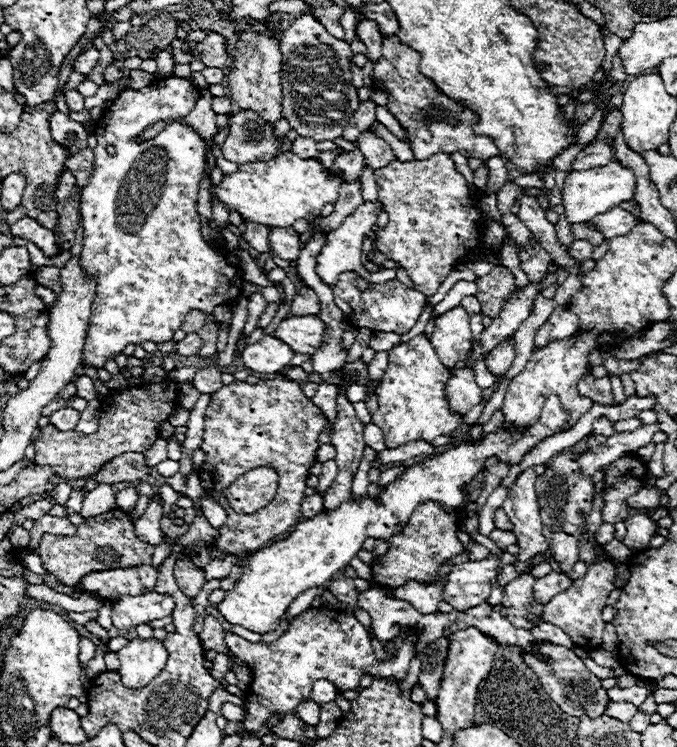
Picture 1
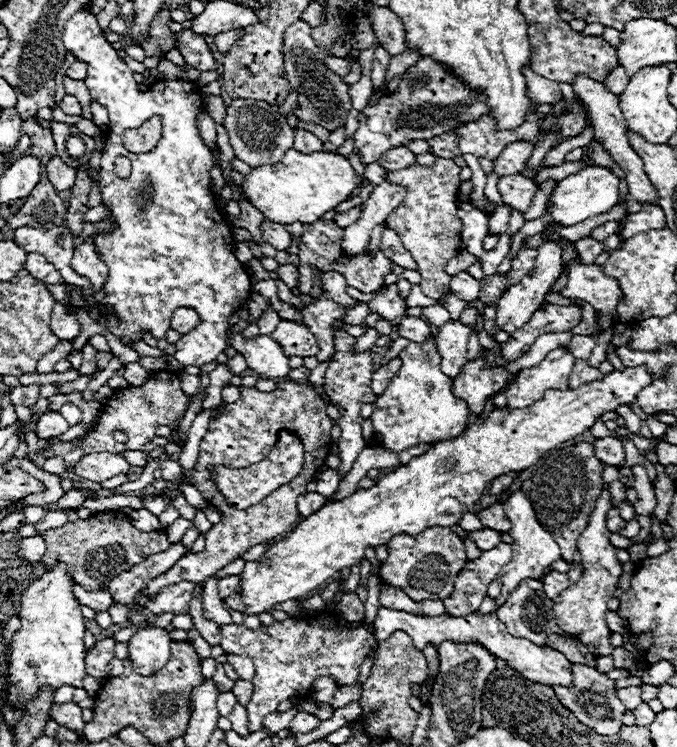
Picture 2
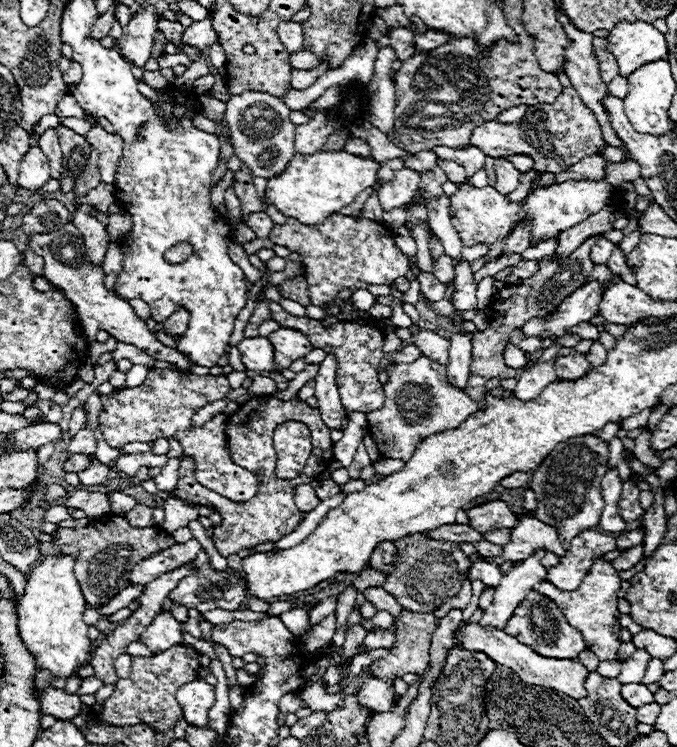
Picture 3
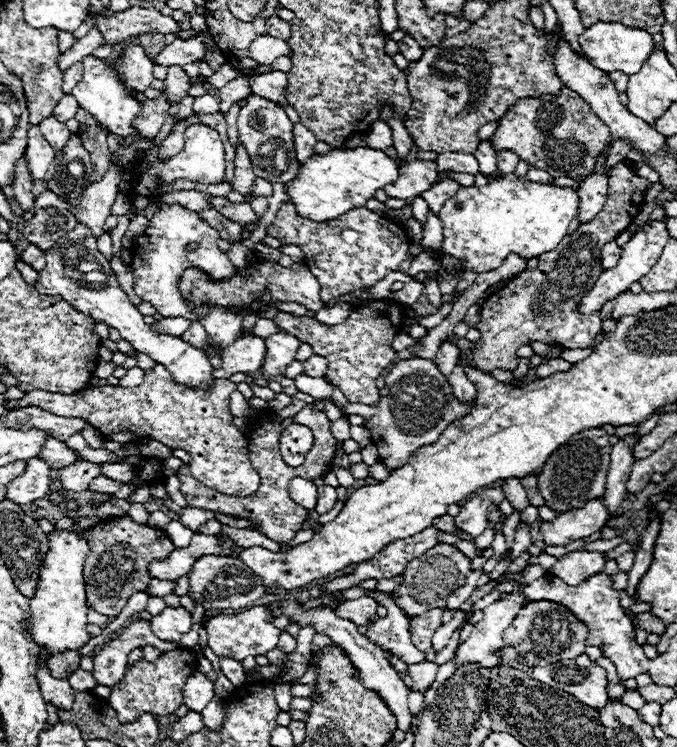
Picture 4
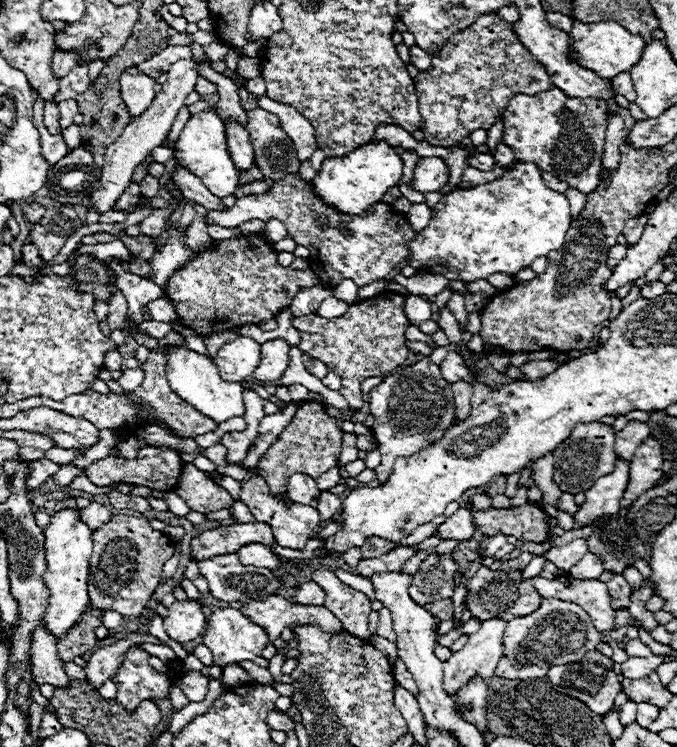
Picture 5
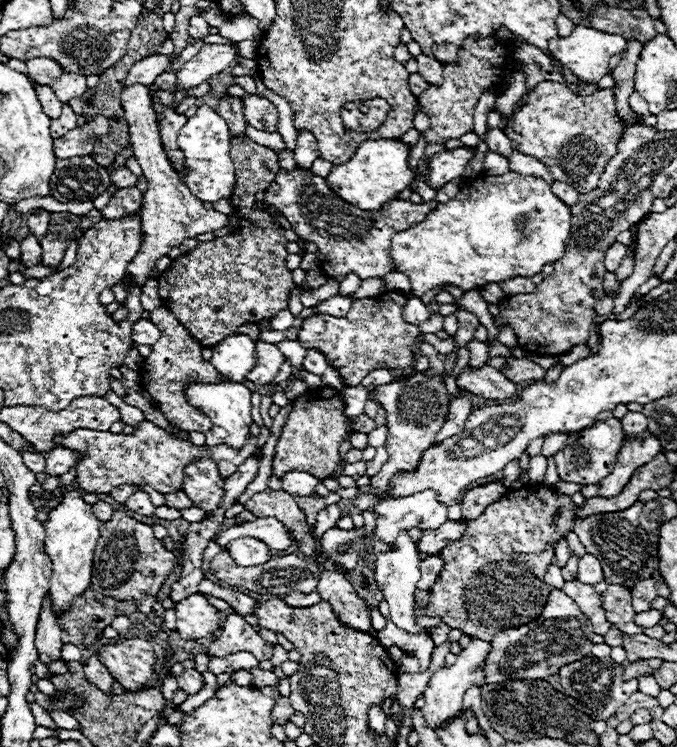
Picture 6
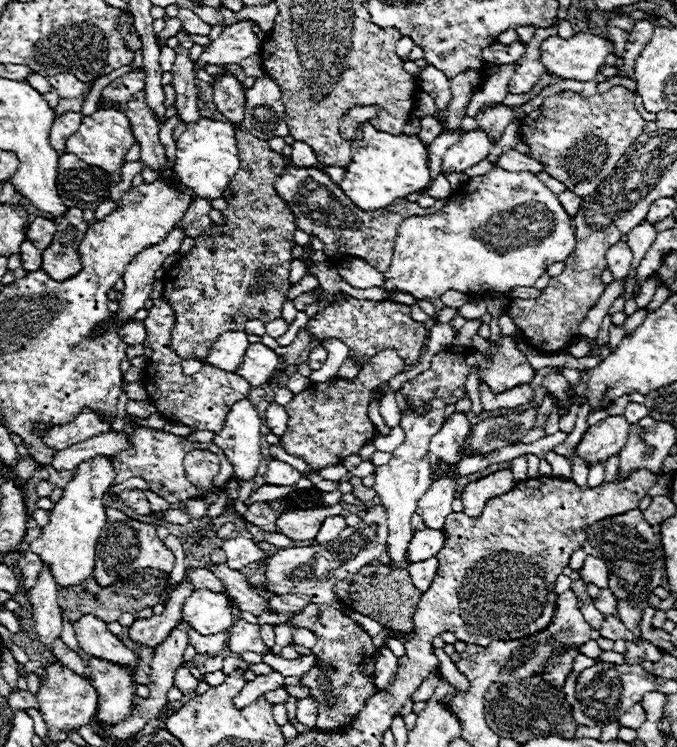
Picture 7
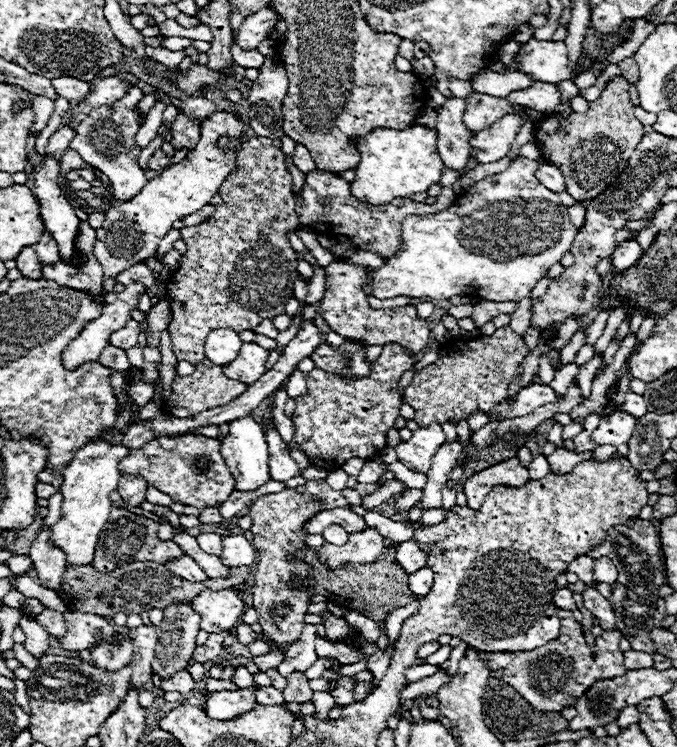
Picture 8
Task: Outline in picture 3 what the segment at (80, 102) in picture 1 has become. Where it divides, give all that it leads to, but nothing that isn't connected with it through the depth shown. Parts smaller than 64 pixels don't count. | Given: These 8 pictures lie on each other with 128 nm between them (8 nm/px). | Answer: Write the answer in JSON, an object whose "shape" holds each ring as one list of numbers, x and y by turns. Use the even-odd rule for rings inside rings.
{"shape":[[72,94,64,96,64,100,60,100,56,112,54,112,58,118,82,118,82,120,88,121,92,126,98,124,98,121,86,114,74,100]]}

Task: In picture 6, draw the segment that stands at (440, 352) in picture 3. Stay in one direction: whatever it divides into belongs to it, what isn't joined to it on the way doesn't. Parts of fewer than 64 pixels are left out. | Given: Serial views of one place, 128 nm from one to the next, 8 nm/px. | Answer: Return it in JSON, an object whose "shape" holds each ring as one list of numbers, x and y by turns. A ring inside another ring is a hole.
{"shape":[[484,366,480,370,466,368,456,380,458,386,484,400,508,400,516,396,516,384,504,378,496,368]]}

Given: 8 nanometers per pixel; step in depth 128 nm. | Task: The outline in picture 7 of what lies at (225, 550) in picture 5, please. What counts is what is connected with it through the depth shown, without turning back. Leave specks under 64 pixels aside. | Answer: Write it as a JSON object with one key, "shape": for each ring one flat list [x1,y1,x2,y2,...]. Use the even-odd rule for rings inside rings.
{"shape":[[340,504,332,508,314,508,314,510,296,510,280,516,278,528,284,536,292,540,312,540,316,538,322,522,328,516,342,516,344,508]]}

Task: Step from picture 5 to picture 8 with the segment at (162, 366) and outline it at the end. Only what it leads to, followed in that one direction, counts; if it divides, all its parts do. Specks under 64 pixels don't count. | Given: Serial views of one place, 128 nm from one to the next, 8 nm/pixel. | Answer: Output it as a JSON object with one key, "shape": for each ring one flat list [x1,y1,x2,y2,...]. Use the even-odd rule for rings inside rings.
{"shape":[[160,300,148,314,148,322,150,322,150,328,148,328,148,346,158,346,160,342,160,332,170,324,170,318,172,318,172,310,170,310,170,304,166,300],[210,360,208,362,200,362,196,365,194,374,190,376,184,376,184,378,174,378,174,384,172,384,172,396,164,402,164,414,168,416,176,416,176,418,188,418,188,416,194,416,202,410,210,410,210,408,216,408,216,406,222,406,222,404,228,404,230,400,234,400,236,396,240,396,242,392,246,392,246,384,240,384,238,380,228,380,222,372,220,372,220,366,212,364]]}

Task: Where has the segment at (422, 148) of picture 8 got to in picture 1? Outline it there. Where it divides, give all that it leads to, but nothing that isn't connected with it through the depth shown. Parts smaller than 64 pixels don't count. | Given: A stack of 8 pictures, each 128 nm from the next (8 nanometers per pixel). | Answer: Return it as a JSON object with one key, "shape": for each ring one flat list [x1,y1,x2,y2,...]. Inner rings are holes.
{"shape":[[284,152,268,162,250,162,240,166,238,172,224,176,222,184,214,186,214,192,230,210,238,210,244,220,256,220,270,228,288,228,300,218,318,218,326,204,336,202,342,182,344,176,340,172,330,174,324,170,320,160,304,160,294,152]]}

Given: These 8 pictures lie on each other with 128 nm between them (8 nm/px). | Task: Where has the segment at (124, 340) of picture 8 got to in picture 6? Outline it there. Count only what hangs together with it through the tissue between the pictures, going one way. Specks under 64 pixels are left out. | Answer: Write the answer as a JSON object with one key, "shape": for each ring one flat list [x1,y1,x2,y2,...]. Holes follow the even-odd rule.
{"shape":[[138,320,132,326,132,340,136,344,154,344,160,338,160,330,150,320]]}

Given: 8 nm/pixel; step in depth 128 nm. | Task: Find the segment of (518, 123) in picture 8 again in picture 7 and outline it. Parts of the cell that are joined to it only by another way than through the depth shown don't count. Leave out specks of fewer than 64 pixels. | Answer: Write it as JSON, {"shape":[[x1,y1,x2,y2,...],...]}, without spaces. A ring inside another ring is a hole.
{"shape":[[482,128,464,132,464,136,456,144,452,144,448,148,448,152,444,154,442,168,456,170,456,172,466,170,466,168,482,162,484,158,488,158,490,148,492,148,492,142]]}

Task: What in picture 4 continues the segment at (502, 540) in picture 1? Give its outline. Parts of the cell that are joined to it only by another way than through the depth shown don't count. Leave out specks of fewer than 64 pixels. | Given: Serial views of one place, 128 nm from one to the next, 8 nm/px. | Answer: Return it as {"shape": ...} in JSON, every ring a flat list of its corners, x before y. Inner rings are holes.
{"shape":[[432,526,420,532,420,536,410,536,408,540,396,540,396,544,388,544,388,548,372,556,372,560,360,562,352,574,346,574,346,576,334,578,332,582,322,584,322,594,336,592,336,590,348,590,352,586,362,584,368,578,382,580,382,578,398,576,406,570,408,562,412,562,416,556,424,554,436,544,438,544,436,528]]}

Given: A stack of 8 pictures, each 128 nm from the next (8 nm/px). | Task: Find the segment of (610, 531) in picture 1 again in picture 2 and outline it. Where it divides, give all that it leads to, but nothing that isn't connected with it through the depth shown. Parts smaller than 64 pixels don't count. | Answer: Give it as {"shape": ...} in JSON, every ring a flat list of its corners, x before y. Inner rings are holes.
{"shape":[[612,508,612,510,608,512,608,528,610,528,612,532,620,532,620,530,624,528,624,524,626,524,626,520,620,518,620,510,618,510,618,508]]}

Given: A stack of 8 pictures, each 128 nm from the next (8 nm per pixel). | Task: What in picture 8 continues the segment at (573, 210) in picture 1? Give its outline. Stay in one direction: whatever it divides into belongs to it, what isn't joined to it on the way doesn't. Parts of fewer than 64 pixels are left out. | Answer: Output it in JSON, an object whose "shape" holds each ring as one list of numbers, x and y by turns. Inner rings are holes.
{"shape":[[520,156,512,160,504,172,476,182,474,194,466,192,458,196,458,204,452,204,450,208,428,216,408,216,402,224,400,250,390,260,386,260,382,268,370,274,372,294,380,300,394,296,428,296,448,300,460,294,478,294,480,298,492,302,520,302,522,298,528,298,530,290,542,276,546,276,548,268,558,262,566,254,566,250,570,250,578,232,566,214,566,206,558,200,558,194,542,186,536,178,536,170,544,162,544,158,528,160],[462,242,474,242,474,252,468,250]]}

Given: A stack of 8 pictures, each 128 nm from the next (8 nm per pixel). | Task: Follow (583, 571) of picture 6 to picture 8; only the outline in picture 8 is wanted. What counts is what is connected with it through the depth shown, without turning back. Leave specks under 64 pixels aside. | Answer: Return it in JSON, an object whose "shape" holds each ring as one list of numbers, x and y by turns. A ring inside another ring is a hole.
{"shape":[[608,558,594,560,594,580,614,584,618,580,618,570,616,570,614,562,608,560]]}

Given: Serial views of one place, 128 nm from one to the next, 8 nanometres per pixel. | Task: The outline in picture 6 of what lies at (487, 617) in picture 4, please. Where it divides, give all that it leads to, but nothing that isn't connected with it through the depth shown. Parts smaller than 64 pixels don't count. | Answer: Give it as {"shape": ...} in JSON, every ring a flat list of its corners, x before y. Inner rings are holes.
{"shape":[[472,640,468,644,466,650,462,650,458,654,458,660,454,666,450,668,440,668,432,678,430,678,430,684,424,692,424,708,422,708,422,716,426,720,426,726,432,728,432,730,438,730,438,728,444,728,446,722,454,720,460,712,462,712,462,696,464,692,470,688,470,686,482,686,484,684,484,676,482,676,482,668,480,664,484,662,486,658,486,652,490,650,490,642,484,642,484,640]]}

